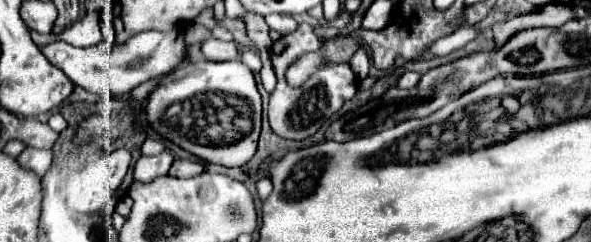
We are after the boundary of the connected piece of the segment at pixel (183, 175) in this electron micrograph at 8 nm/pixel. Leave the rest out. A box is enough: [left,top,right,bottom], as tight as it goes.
[169,159,205,179]

